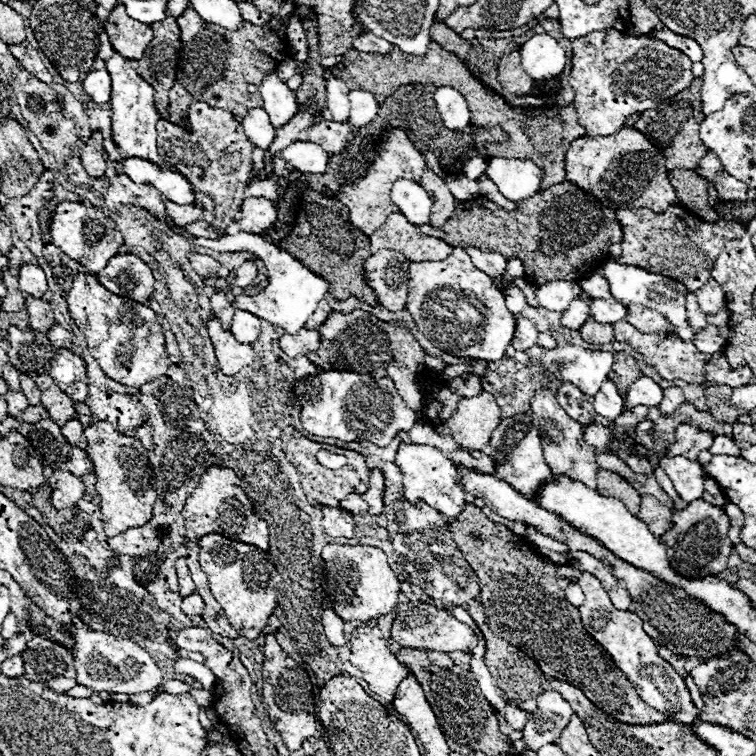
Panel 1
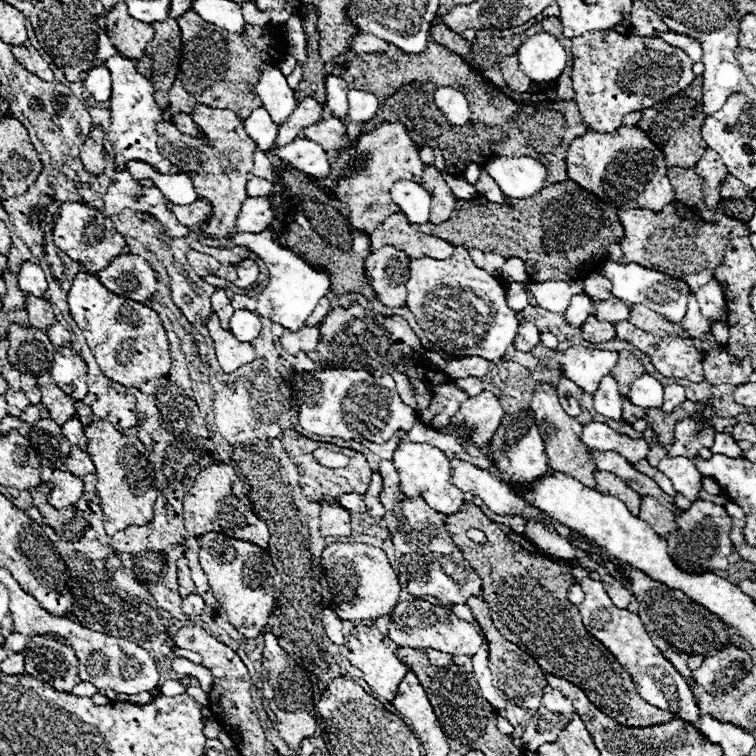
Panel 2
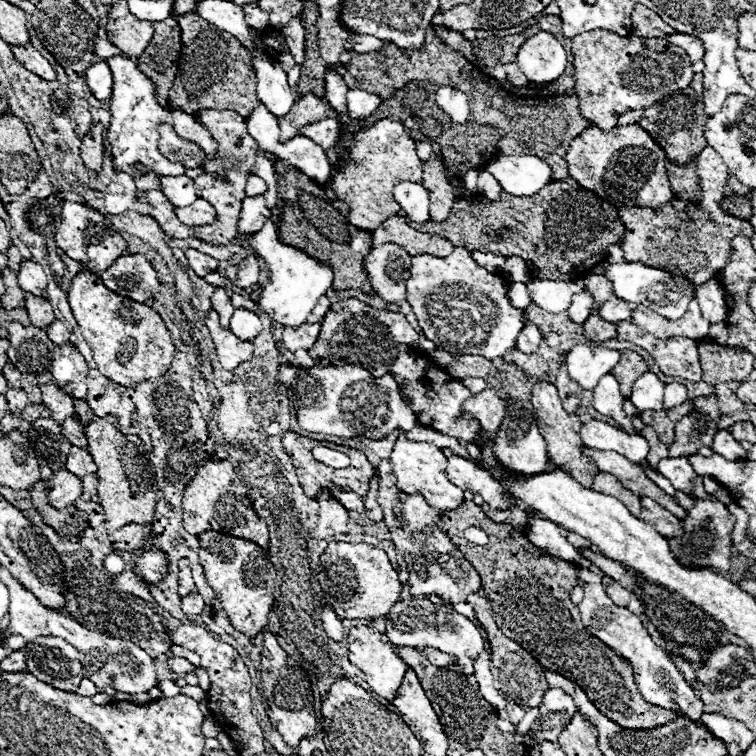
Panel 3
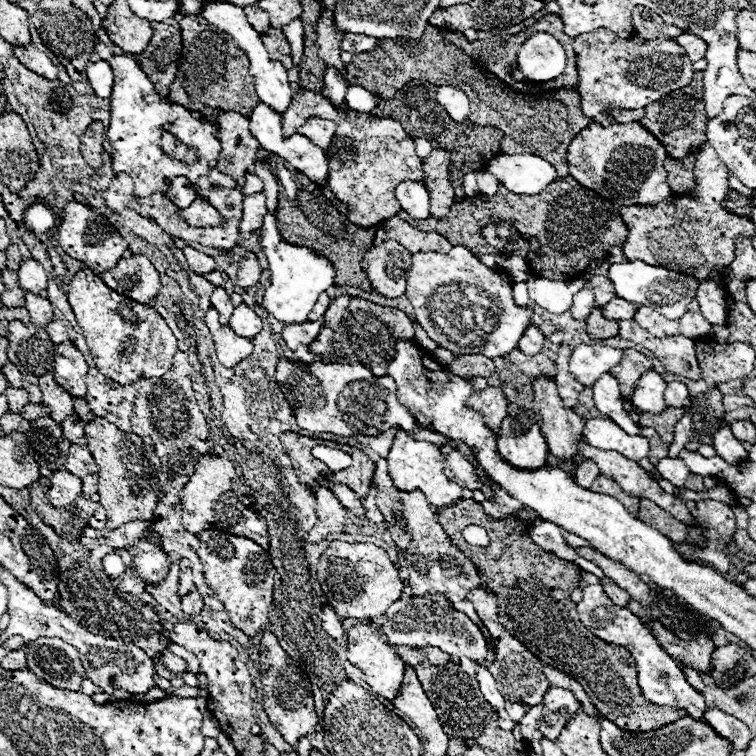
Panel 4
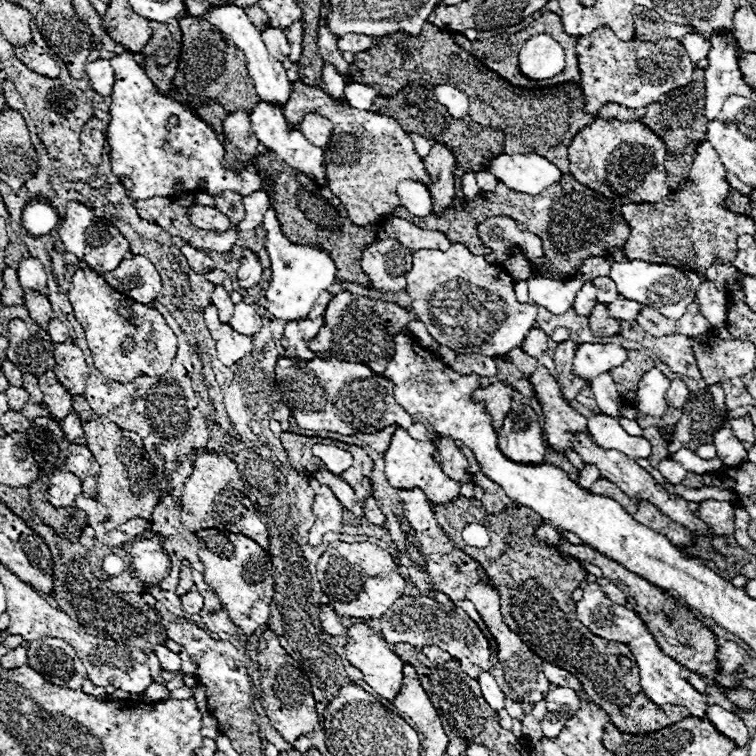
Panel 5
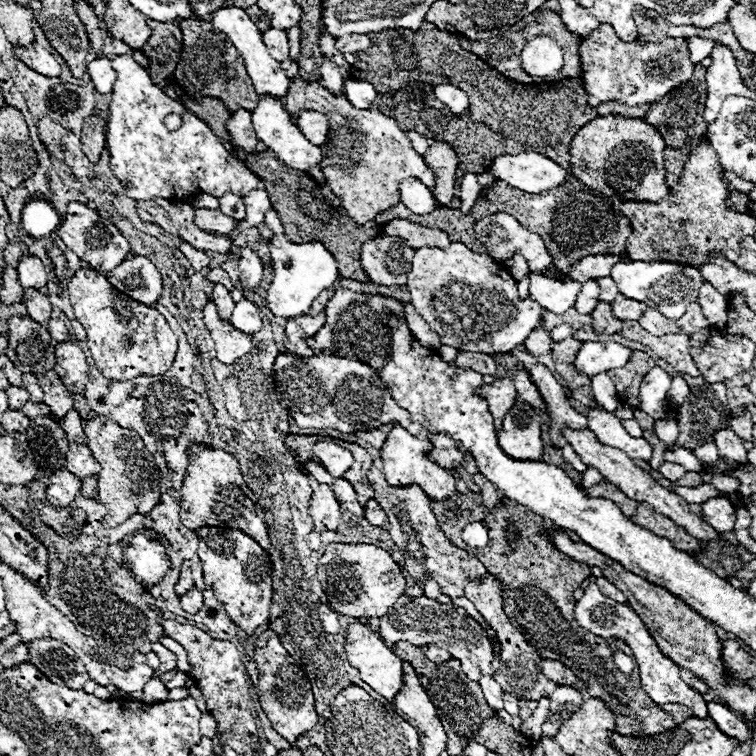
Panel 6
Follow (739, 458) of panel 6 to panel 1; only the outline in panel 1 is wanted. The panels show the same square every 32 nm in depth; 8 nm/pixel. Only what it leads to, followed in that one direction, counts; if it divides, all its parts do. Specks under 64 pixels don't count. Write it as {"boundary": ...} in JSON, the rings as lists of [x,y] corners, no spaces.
{"boundary":[[[714,436],[714,442],[712,442],[712,448],[710,448],[712,454],[728,454],[728,456],[738,456],[740,454],[740,448],[734,444],[732,438],[728,436]]]}

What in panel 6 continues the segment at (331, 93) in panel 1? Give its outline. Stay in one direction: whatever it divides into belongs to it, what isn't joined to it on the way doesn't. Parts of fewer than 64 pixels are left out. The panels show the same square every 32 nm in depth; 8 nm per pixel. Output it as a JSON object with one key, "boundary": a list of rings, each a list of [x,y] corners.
{"boundary":[[[324,60],[320,72],[322,72],[322,86],[324,86],[328,92],[332,92],[334,96],[344,94],[344,78],[342,78],[342,74],[340,74],[340,68],[338,68],[334,62]]]}

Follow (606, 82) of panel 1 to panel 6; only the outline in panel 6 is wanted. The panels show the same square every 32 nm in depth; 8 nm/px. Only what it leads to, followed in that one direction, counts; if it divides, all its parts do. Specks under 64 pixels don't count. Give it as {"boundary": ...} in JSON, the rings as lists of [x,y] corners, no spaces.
{"boundary":[[[602,24],[582,38],[580,46],[582,82],[590,108],[608,100],[620,100],[628,106],[642,106],[660,100],[672,88],[686,84],[694,72],[684,38],[664,38],[662,42],[622,42],[610,24]]]}

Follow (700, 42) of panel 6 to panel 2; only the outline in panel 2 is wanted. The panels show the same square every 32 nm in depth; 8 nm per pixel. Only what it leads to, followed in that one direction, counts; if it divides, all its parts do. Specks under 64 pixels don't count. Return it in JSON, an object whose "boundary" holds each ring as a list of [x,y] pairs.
{"boundary":[[[660,32],[658,38],[662,38],[664,42],[684,50],[692,62],[700,62],[702,60],[702,46],[698,40],[692,40],[688,36],[680,36],[680,34],[674,34],[674,32]]]}

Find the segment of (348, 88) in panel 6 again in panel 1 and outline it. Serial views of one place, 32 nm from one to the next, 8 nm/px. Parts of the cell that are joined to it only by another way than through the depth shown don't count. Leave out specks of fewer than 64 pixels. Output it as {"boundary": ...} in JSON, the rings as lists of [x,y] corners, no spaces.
{"boundary":[[[354,90],[354,92],[350,92],[350,104],[352,104],[352,110],[350,110],[352,126],[364,128],[368,122],[372,122],[376,118],[378,102],[374,100],[372,94],[362,92],[362,90],[358,90],[358,92]]]}

